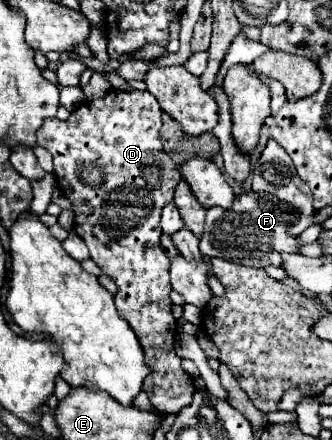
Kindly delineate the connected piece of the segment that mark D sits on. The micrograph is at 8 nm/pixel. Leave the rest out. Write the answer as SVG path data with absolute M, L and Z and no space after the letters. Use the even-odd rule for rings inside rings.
M111 89L108 95L102 98L94 99L94 101L84 101L78 109L74 109L74 111L70 113L70 117L68 117L66 121L60 121L60 119L56 119L56 117L54 117L54 119L46 119L44 125L40 127L40 131L36 133L36 137L38 137L38 145L46 147L46 149L52 153L52 157L54 157L54 175L56 175L58 187L60 187L60 191L64 193L64 197L70 201L72 211L74 211L74 215L76 215L76 219L74 219L74 223L76 223L76 227L74 227L76 235L80 235L80 237L84 239L84 243L88 245L88 249L90 249L90 259L102 269L104 275L112 277L112 279L116 281L116 285L118 285L118 293L114 295L114 297L116 297L114 303L116 303L116 307L118 307L118 311L120 311L120 317L126 319L126 321L130 323L132 331L136 333L136 337L138 337L138 341L140 341L140 345L142 345L142 349L144 349L146 365L150 367L150 375L144 379L144 391L146 391L150 403L152 403L154 407L160 407L162 411L176 413L176 411L180 411L180 407L186 407L186 403L192 401L192 393L194 393L194 391L192 391L192 381L190 381L192 377L182 369L180 357L178 357L176 351L174 351L174 339L176 339L176 335L178 335L178 321L176 321L174 315L172 315L172 299L170 299L172 287L170 287L170 279L168 279L170 259L164 255L164 251L162 251L162 247L160 247L160 235L162 235L162 231L160 231L160 211L162 211L162 207L164 207L166 203L172 201L172 197L174 197L174 187L176 187L176 183L180 181L180 171L178 171L176 163L170 159L170 155L168 155L168 153L164 151L164 147L162 147L160 127L162 127L162 109L160 109L160 105L156 103L156 97L154 97L152 93L148 93L148 91L132 91L132 93L128 93L128 91ZM84 167L96 167L96 169L100 169L100 171L104 173L104 183L100 183L100 185L86 185L86 183L80 179L80 173L82 173Z

